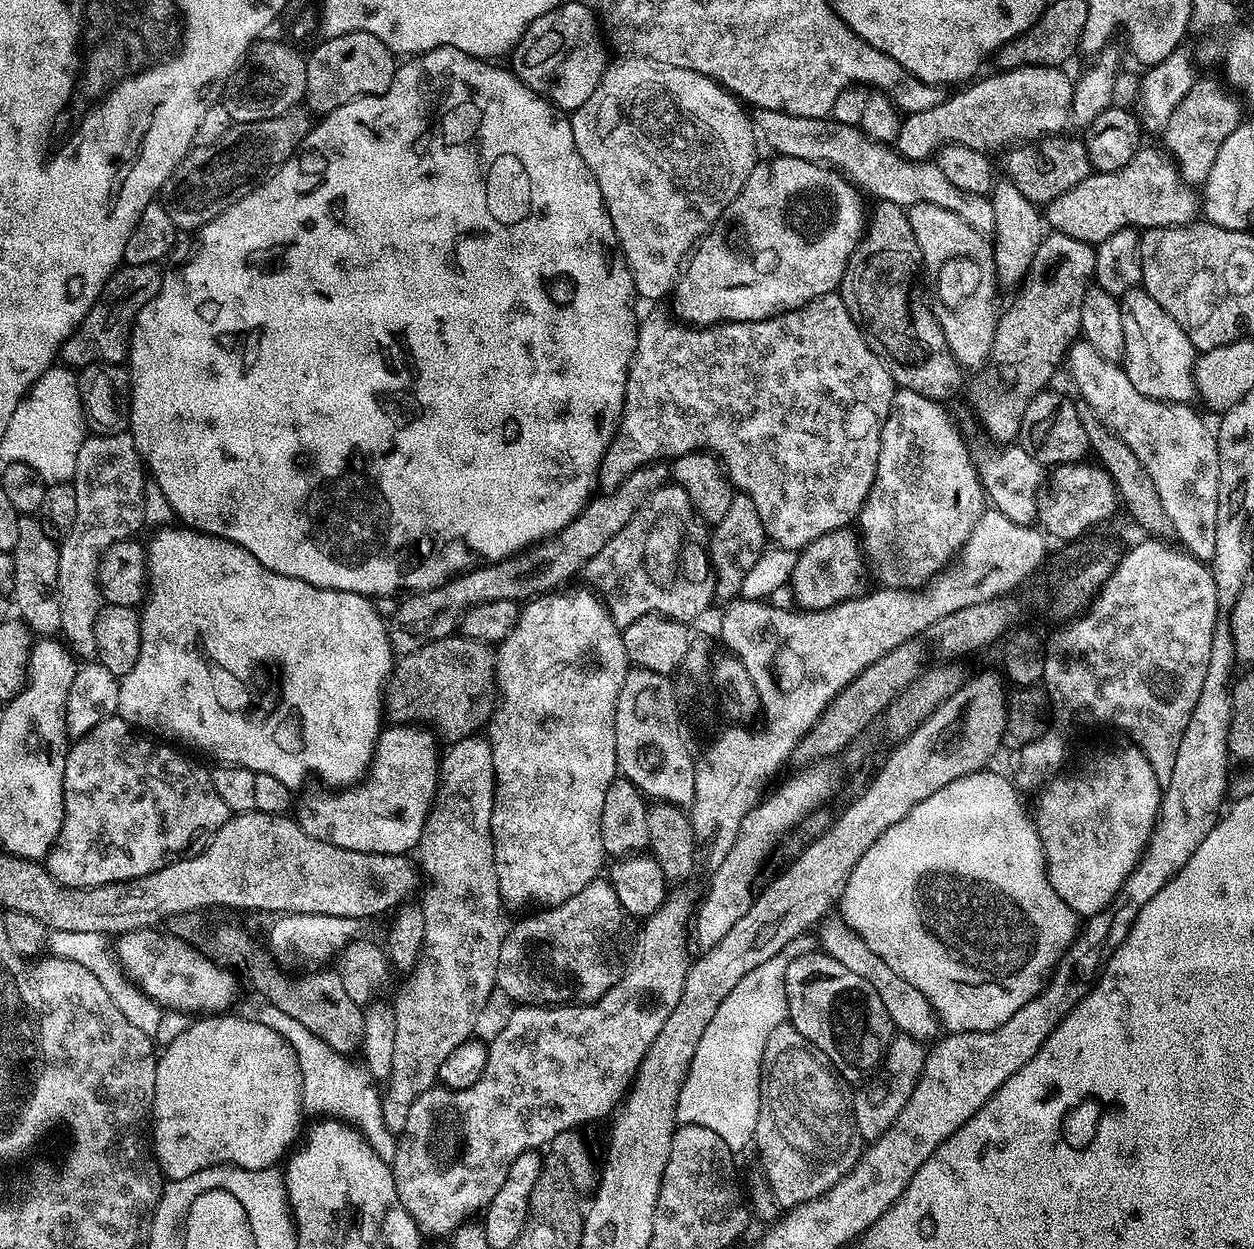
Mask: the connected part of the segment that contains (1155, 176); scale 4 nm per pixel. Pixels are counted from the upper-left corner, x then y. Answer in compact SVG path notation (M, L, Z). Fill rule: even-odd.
M1142 146L1117 172L1093 171L1078 186L1074 186L1062 194L1053 204L1047 205L1046 220L1055 231L1066 234L1070 238L1078 238L1078 242L1097 246L1110 234L1118 234L1120 230L1134 228L1183 228L1191 224L1201 215L1202 200L1197 189L1186 179L1180 165L1163 147L1148 148Z

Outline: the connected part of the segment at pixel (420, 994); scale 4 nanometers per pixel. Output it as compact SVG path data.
M469 734L462 737L461 740L451 741L447 746L449 748L446 748L441 761L441 785L438 789L432 811L428 814L428 821L424 824L422 838L418 845L418 853L420 852L420 860L418 859L419 867L422 869L423 875L425 872L432 879L432 889L425 894L424 901L422 901L424 910L424 947L420 963L416 965L411 973L410 979L412 981L409 982L408 989L397 998L396 1008L394 1007L396 1029L394 1030L393 1072L386 1086L386 1093L382 1098L384 1102L384 1122L394 1134L403 1133L406 1126L406 1118L410 1118L410 1108L414 1106L414 1102L427 1088L433 1087L437 1083L442 1062L446 1062L446 1058L450 1058L450 1054L454 1054L454 1050L458 1050L458 1046L462 1046L462 1042L466 1042L473 1035L472 1027L476 1024L476 1011L491 998L492 992L495 993L497 991L496 971L498 970L498 954L506 935L506 923L504 924L505 905L502 903L500 887L498 886L498 874L496 873L496 863L494 862L494 846L492 845L492 807L496 805L496 771L494 770L492 744L489 742L487 735Z

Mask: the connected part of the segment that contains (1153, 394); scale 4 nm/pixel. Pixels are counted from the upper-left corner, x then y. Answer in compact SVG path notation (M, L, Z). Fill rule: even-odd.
M1143 287L1130 289L1122 298L1122 307L1122 330L1126 334L1122 367L1130 382L1134 382L1134 390L1146 394L1146 398L1165 402L1191 401L1190 398L1197 395L1195 370L1198 353L1182 334L1178 322L1174 322Z

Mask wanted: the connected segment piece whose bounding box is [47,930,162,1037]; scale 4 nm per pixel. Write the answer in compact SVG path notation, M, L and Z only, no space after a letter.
M58 930L49 935L47 947L50 949L51 955L59 956L62 960L73 960L86 966L86 970L90 970L90 974L94 974L94 978L98 978L98 982L102 982L106 994L110 994L114 1006L118 1006L118 1010L122 1010L124 1017L133 1026L138 1026L138 1030L142 1030L147 1036L155 1037L156 1031L160 1028L160 1015L162 1015L160 1005L140 988L140 985L129 973L128 976L124 973L125 965L117 959L113 949L111 952L107 948L107 944L110 944L109 937L103 936L101 932Z

